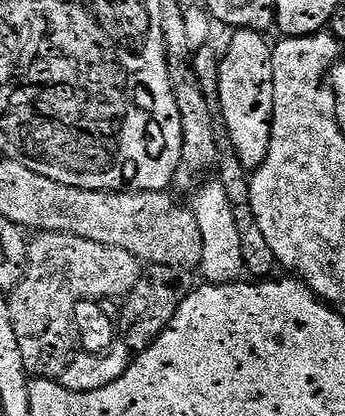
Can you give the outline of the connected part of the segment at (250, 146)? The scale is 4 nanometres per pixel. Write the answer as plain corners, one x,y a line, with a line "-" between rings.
236,29
230,35
227,53
225,49
219,63
219,102
237,159
241,159
248,171
254,171
269,155
273,115
272,46
269,41
267,45
262,32
254,29

